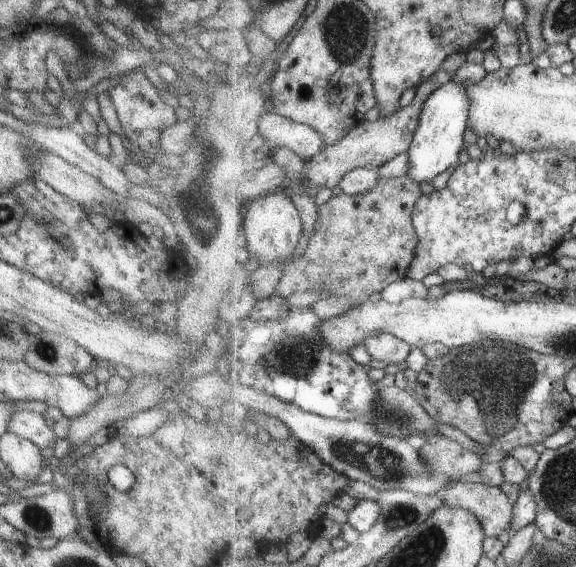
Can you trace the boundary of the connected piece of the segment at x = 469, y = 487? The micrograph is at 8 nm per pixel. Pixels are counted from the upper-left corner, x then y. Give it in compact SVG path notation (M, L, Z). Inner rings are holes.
M453 482L449 489L443 496L444 504L473 512L479 518L486 537L498 538L503 532L511 536L515 503L509 502L501 488L473 482Z

